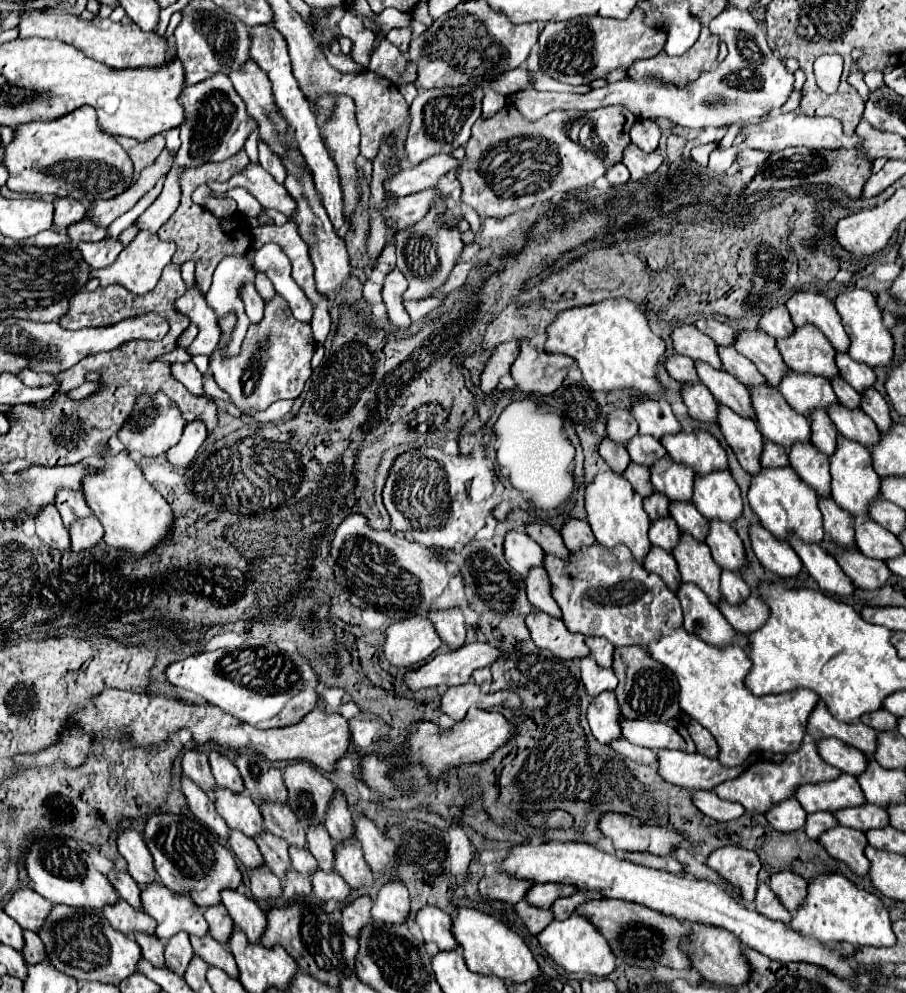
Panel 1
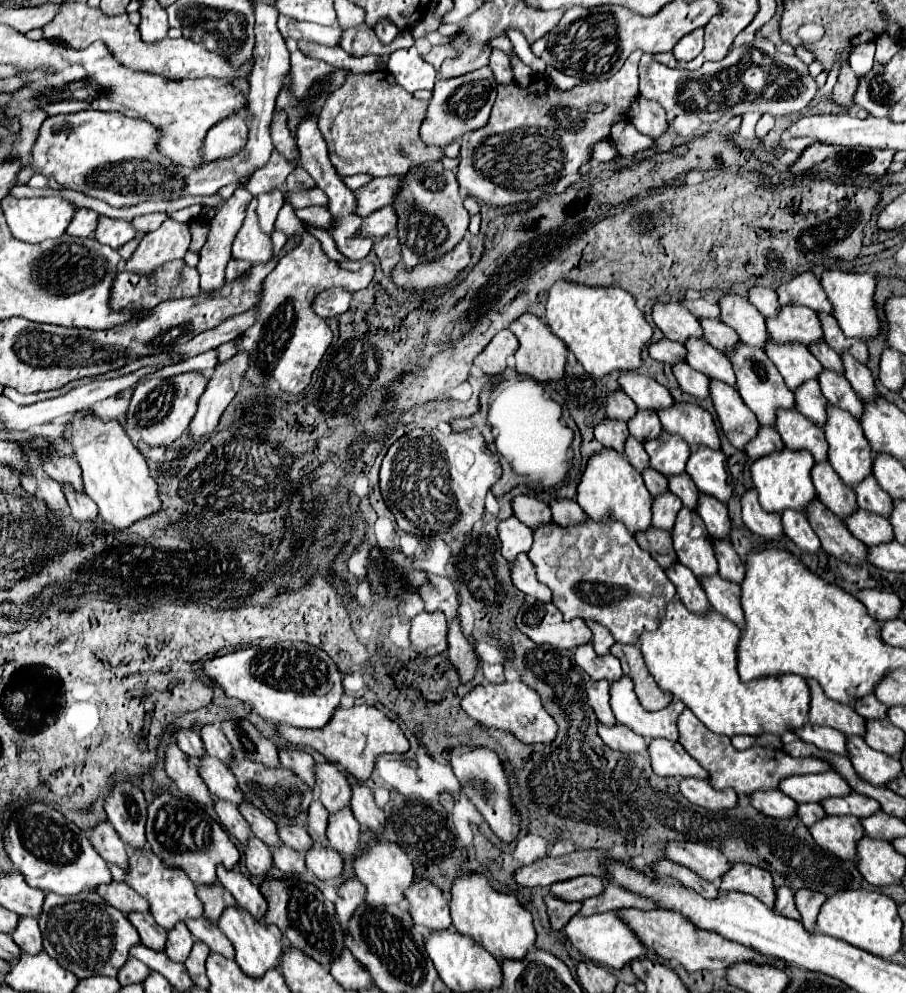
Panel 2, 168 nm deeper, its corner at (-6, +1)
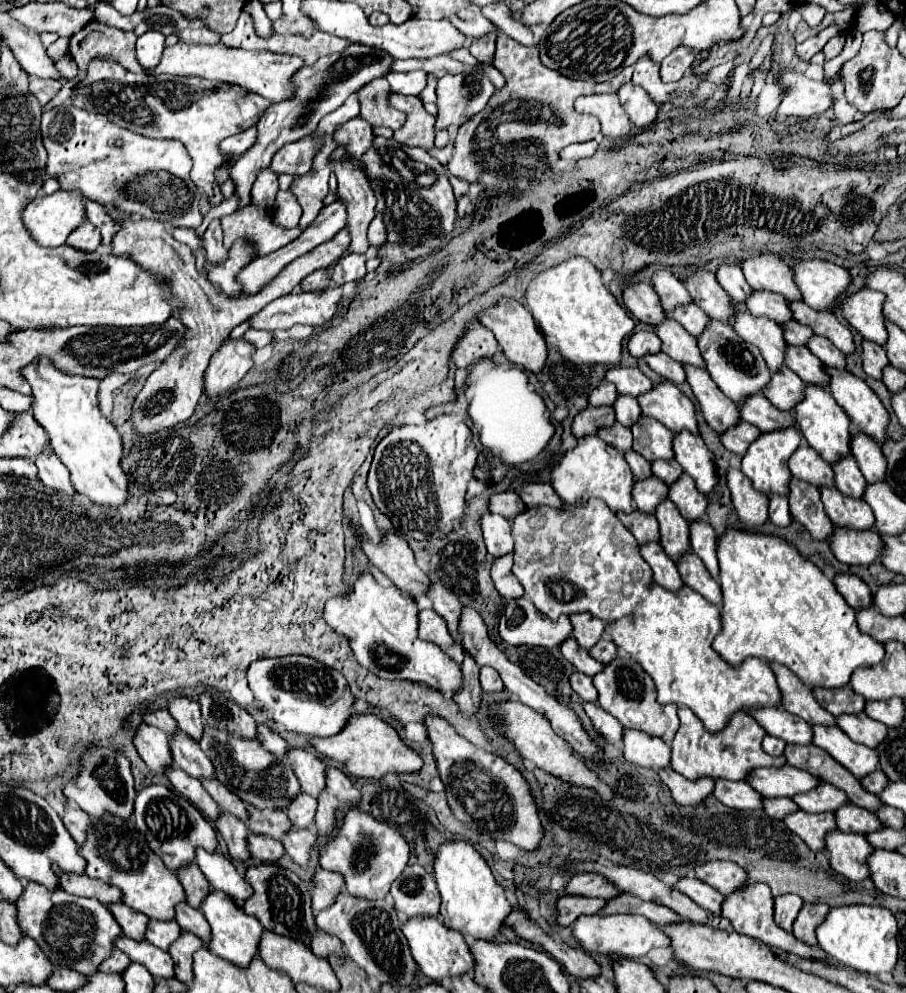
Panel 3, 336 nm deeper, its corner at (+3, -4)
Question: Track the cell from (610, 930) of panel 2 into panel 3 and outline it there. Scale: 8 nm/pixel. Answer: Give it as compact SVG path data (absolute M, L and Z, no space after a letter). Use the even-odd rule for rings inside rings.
M611 914L611 916L581 916L571 926L573 938L581 944L581 948L589 954L607 954L617 958L629 958L637 960L645 956L651 948L669 946L669 938L657 930L653 922L649 922L645 916L631 916L631 914Z

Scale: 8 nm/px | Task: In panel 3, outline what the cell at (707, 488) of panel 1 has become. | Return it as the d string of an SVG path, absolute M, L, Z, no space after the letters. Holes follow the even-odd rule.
M683 430L681 434L675 434L673 450L675 460L683 466L683 472L695 480L697 490L709 494L715 488L717 480L715 480L713 454L707 450L703 438Z

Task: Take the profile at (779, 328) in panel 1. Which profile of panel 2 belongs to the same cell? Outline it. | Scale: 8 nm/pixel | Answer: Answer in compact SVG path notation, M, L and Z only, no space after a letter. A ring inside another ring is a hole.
M762 285L750 287L748 289L748 299L750 299L750 303L754 303L754 307L758 307L758 311L764 317L772 317L780 309L776 293L772 289L768 289L768 287L762 287Z

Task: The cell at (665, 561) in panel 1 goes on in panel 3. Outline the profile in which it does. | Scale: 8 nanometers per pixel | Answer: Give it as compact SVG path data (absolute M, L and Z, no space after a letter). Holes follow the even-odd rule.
M641 512L631 514L617 514L617 518L623 522L623 526L635 536L635 540L643 546L649 542L659 542L659 524L655 516L645 516Z

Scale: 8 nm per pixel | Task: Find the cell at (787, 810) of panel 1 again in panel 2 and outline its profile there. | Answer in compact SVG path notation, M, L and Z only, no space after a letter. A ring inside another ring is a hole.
M770 789L770 791L754 791L748 795L750 805L756 807L758 811L766 813L768 817L774 819L786 819L794 815L796 809L796 801L792 801L790 797L786 797L782 791L778 789Z

